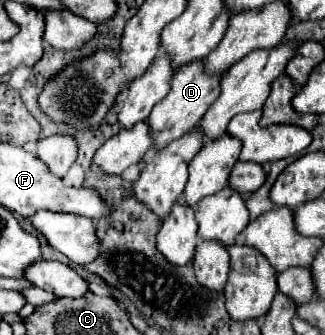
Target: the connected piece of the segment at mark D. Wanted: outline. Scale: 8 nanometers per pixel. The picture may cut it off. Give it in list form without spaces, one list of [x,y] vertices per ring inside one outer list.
[[[190,62],[188,66],[180,68],[170,82],[170,92],[152,108],[152,114],[148,116],[148,126],[150,126],[150,138],[152,138],[152,150],[160,152],[164,146],[168,146],[170,142],[178,140],[180,136],[184,136],[186,132],[190,132],[192,128],[196,128],[200,122],[200,118],[206,114],[208,106],[218,98],[220,94],[220,80],[222,76],[210,76],[204,74],[204,64],[198,62]]]

